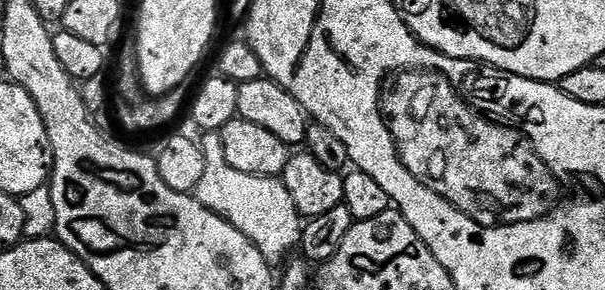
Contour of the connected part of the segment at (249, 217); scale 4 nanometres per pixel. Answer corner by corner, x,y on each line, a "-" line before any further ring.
206,134
201,143
201,152
205,158
205,168
195,192
196,199
247,236
269,264
277,265
293,246
294,250
301,243
303,217
295,209
291,193
287,193
280,178
239,173
239,169
231,169
231,165
227,165
227,157
223,157
220,134

